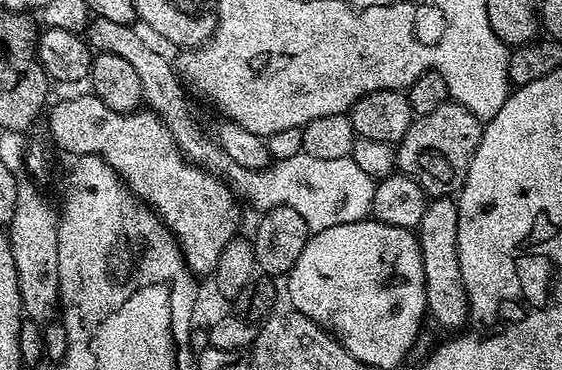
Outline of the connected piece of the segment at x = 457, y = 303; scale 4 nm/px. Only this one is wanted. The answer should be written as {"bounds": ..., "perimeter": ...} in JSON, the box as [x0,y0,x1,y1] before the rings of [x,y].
{"bounds":[416,195,470,331],"perimeter":[[[438,195],[427,204],[424,219],[420,219],[416,236],[420,255],[424,259],[424,279],[426,280],[426,307],[431,318],[435,317],[440,324],[450,331],[462,331],[467,328],[470,319],[470,300],[464,287],[464,279],[460,271],[460,255],[458,254],[458,202],[453,196]]]}

